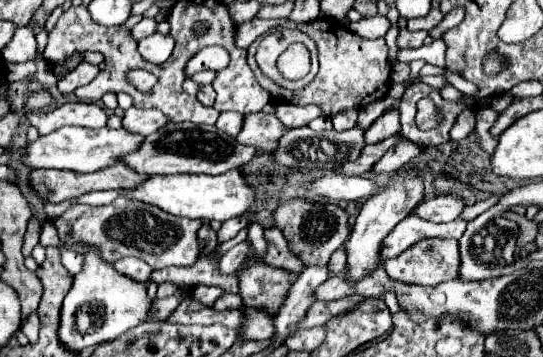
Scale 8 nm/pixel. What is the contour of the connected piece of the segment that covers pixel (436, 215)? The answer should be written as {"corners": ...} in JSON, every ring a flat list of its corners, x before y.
{"corners":[[445,194,445,196,437,196,437,198,431,198,419,204,413,210,413,214,425,220,431,220,431,222,451,222,459,218,463,208,465,208,465,200,461,200,461,196]]}

